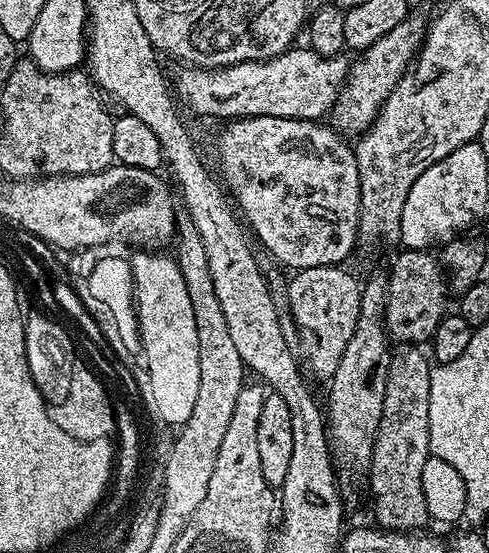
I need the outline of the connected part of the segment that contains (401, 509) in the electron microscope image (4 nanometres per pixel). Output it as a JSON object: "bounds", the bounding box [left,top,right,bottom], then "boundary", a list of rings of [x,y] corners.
{"bounds":[367,346,431,532],"boundary":[[[405,346],[400,349],[401,353],[394,355],[389,362],[389,373],[387,374],[387,390],[383,394],[383,418],[379,422],[379,434],[375,438],[375,450],[373,451],[373,460],[367,469],[367,477],[369,476],[369,484],[373,487],[373,512],[377,515],[376,523],[380,527],[391,532],[416,532],[424,529],[430,523],[429,511],[427,510],[427,498],[423,496],[423,466],[429,457],[429,419],[427,418],[427,410],[431,402],[431,360],[428,355],[421,353],[422,349],[417,346]]]}

